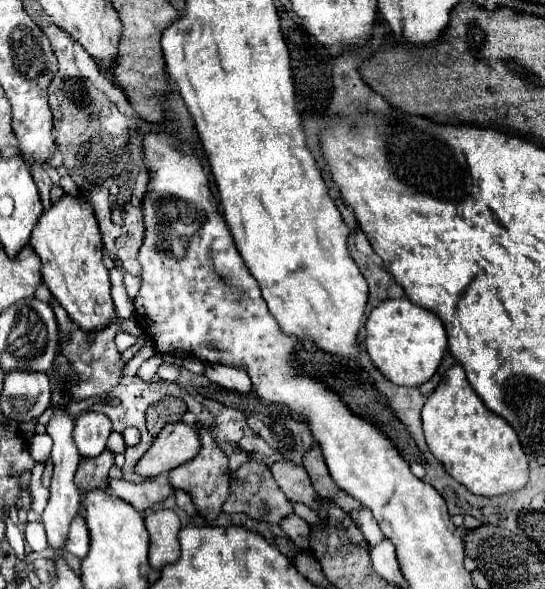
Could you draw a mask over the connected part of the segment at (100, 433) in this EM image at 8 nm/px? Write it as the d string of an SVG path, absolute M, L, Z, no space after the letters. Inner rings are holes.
M84 412L74 424L74 442L82 456L94 458L106 448L110 432L112 424L108 416L104 416L102 412Z

